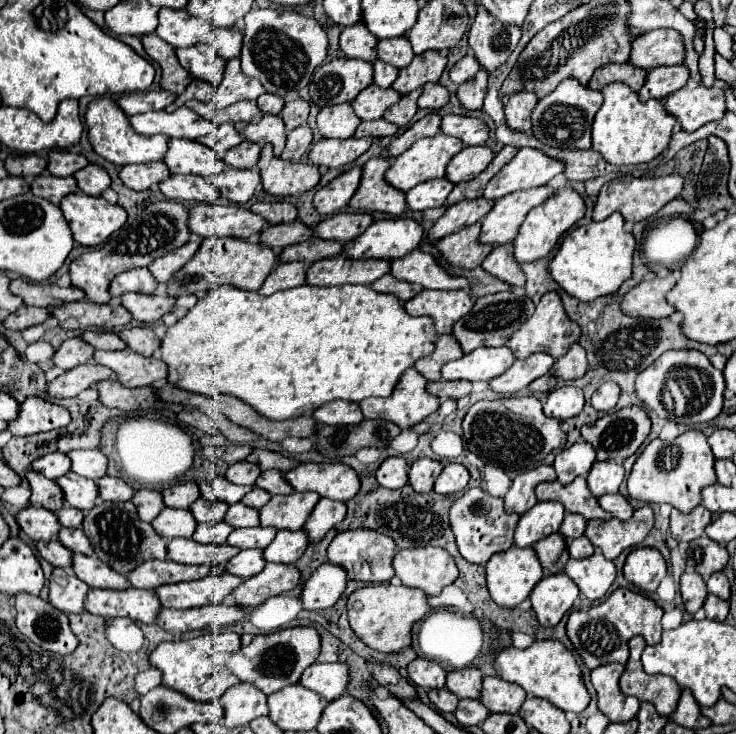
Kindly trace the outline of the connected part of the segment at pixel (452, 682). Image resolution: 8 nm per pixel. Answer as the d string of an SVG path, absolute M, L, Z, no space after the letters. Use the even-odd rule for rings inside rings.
M478 668L450 670L446 676L446 688L460 698L478 698L482 690L482 672Z

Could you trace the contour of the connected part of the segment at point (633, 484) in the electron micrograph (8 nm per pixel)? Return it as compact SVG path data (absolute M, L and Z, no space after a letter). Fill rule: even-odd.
M688 430L674 438L672 442L654 438L642 450L628 476L628 494L630 498L648 504L668 502L680 512L690 512L700 504L700 490L714 482L716 482L714 454L708 446L708 440L700 430Z

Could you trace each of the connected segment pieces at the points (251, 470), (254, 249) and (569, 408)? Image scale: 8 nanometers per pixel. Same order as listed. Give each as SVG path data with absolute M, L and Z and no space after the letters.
M248 460L244 462L236 462L228 468L226 472L226 478L234 484L248 484L248 486L254 486L256 478L260 476L260 468Z
M212 238L200 244L196 256L184 268L180 268L180 272L176 272L176 276L166 286L168 294L174 298L184 294L198 294L224 284L232 284L246 290L260 290L276 264L278 264L276 252L264 244L240 238Z
M562 386L552 390L544 400L544 412L558 420L568 420L578 416L584 408L584 394L580 388Z

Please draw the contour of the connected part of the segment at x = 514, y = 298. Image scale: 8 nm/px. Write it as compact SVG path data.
M498 292L498 294L482 296L476 298L472 312L458 320L452 334L456 336L456 340L460 342L466 354L480 346L504 346L510 340L510 336L516 330L520 330L520 324L524 324L528 316L532 316L532 312L534 312L534 302L522 292Z

